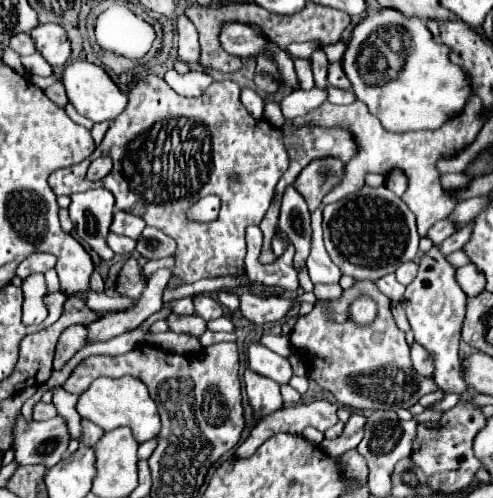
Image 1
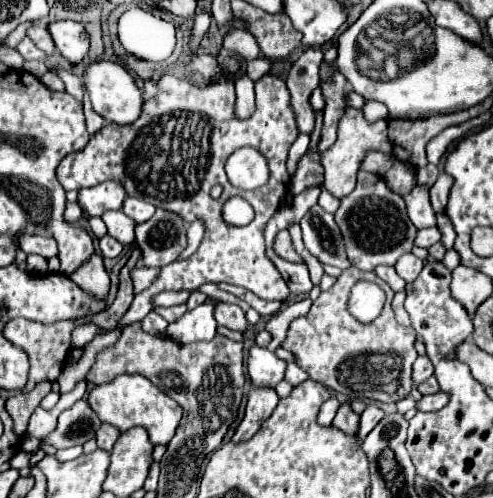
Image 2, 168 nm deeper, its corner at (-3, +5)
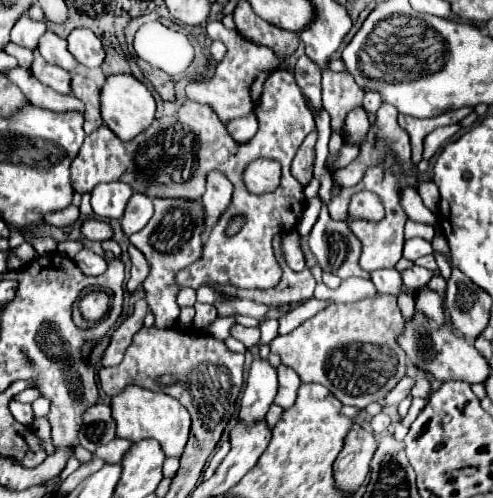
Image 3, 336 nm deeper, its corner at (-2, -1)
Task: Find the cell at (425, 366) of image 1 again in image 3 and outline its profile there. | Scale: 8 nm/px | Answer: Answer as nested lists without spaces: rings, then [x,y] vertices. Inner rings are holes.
[[[403,377],[403,379],[397,383],[397,387],[391,389],[391,395],[385,395],[383,407],[399,405],[399,401],[405,399],[405,397],[409,395],[409,391],[411,391],[411,383],[413,383],[413,381],[415,381],[415,379],[411,379],[411,377]]]

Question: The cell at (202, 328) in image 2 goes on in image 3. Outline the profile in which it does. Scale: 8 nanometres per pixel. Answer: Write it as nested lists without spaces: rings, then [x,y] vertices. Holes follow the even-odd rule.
[[[217,317],[215,323],[211,323],[211,327],[201,329],[201,331],[203,331],[203,333],[209,333],[209,335],[215,337],[215,339],[225,341],[225,339],[229,337],[229,329],[231,329],[235,323],[237,323],[235,317]]]

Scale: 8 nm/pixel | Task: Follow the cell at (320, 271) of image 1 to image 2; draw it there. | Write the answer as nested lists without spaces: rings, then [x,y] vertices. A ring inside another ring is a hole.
[[[322,190],[318,199],[318,205],[326,212],[335,213],[340,205],[340,201],[332,196],[327,190]]]

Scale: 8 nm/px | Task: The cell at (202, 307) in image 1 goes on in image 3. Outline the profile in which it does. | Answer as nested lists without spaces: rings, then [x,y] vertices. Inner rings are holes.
[[[235,325],[235,331],[231,331],[231,335],[233,335],[235,339],[239,339],[247,349],[251,349],[253,345],[259,343],[259,327]]]

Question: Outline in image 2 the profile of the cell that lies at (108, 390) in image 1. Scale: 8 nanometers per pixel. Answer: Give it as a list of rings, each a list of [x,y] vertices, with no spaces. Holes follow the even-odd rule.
[[[118,375],[108,383],[96,385],[88,393],[88,405],[100,417],[102,423],[110,423],[120,431],[126,431],[136,425],[144,427],[154,445],[166,445],[174,437],[174,431],[182,419],[180,405],[176,405],[164,391],[160,391],[156,385],[152,385],[150,379],[142,375]]]

